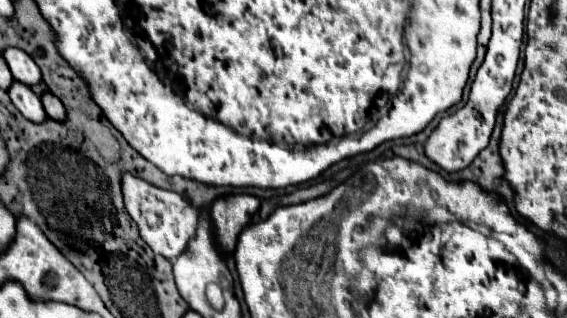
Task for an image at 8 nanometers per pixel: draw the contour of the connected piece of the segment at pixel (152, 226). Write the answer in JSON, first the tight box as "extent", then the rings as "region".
{"extent":[122,174,200,260],"region":[[[122,174],[122,190],[124,190],[124,202],[126,210],[132,216],[132,220],[138,224],[140,236],[148,242],[148,246],[156,252],[166,256],[168,260],[174,260],[180,252],[184,252],[188,240],[196,232],[200,210],[192,208],[182,196],[176,192],[168,192],[162,188],[156,188],[142,178],[136,178],[132,174]]]}

